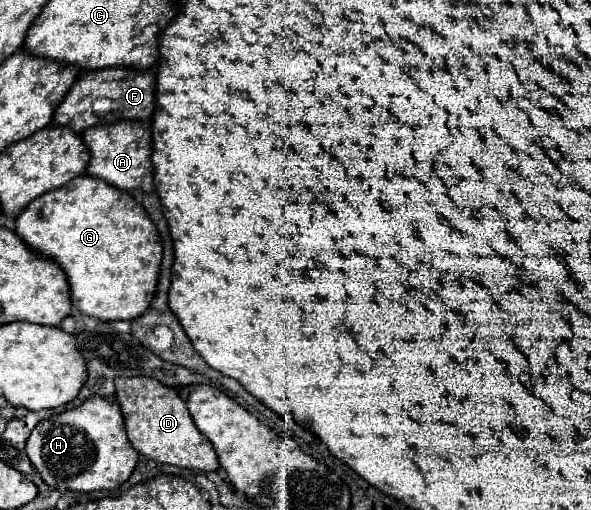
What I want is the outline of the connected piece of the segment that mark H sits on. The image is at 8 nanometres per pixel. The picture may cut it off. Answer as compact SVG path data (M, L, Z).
M87 398L81 406L39 422L27 438L25 452L43 482L61 492L113 490L131 476L139 458L127 440L119 404L105 398Z

